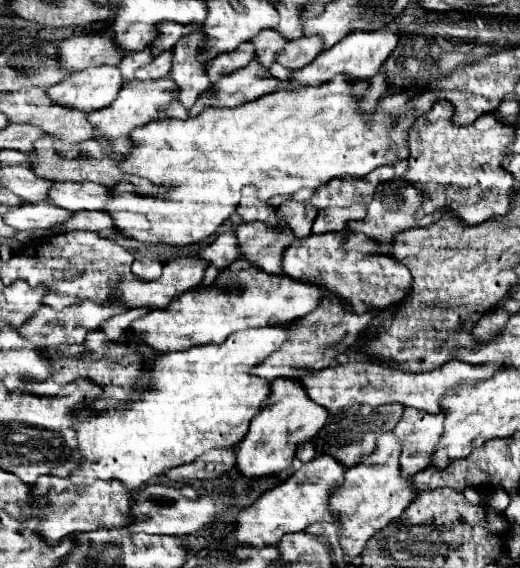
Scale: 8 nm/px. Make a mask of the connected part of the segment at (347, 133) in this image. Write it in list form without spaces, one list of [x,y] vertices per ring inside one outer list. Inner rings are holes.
[[[336,76],[320,86],[302,86],[296,90],[280,90],[264,94],[256,100],[244,102],[236,108],[204,108],[196,118],[162,118],[138,128],[134,132],[136,150],[126,156],[120,168],[128,174],[148,178],[154,184],[168,186],[164,196],[140,196],[132,184],[118,184],[112,188],[114,200],[108,204],[108,212],[114,216],[116,226],[124,236],[142,242],[166,242],[174,246],[196,244],[230,218],[232,204],[240,200],[242,186],[256,186],[262,200],[270,200],[276,194],[292,194],[300,188],[318,188],[334,178],[362,178],[378,166],[394,166],[406,160],[408,154],[408,130],[416,122],[416,112],[408,102],[420,94],[418,88],[402,88],[396,94],[382,96],[376,102],[376,112],[368,116],[360,108],[360,98],[354,94],[354,82],[346,76]]]

